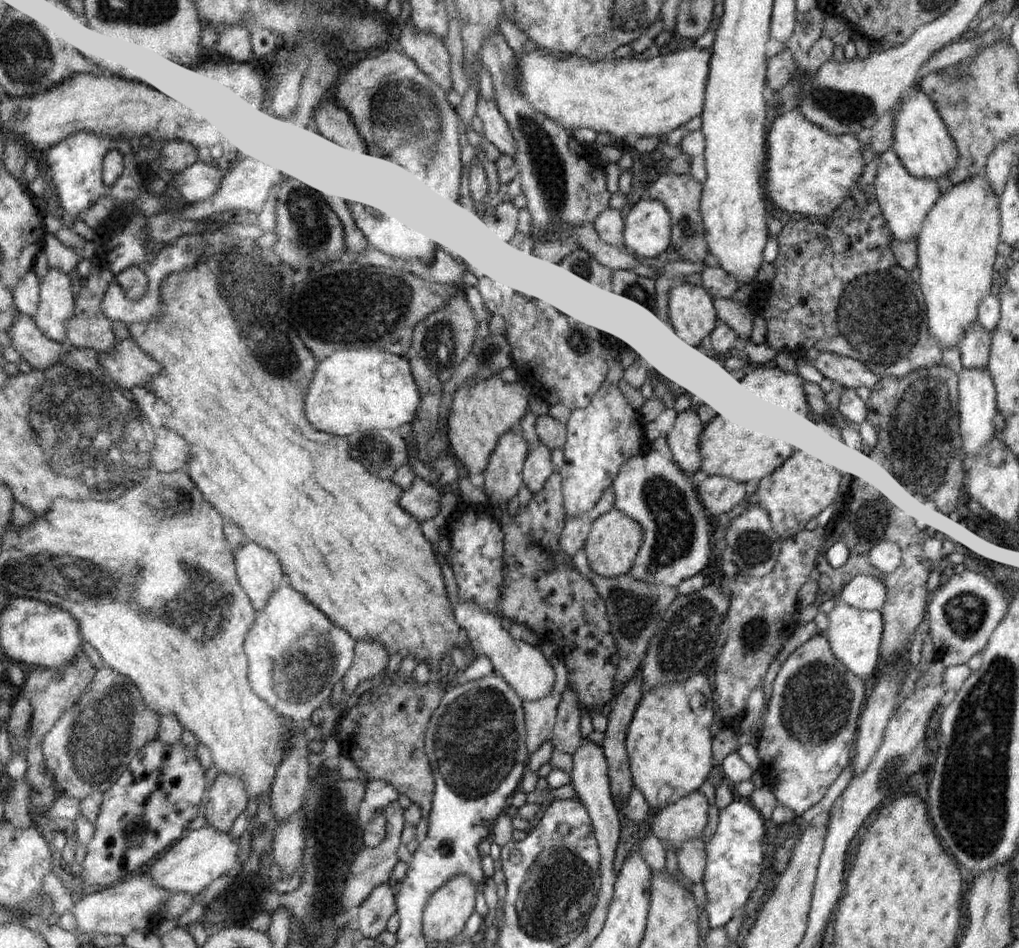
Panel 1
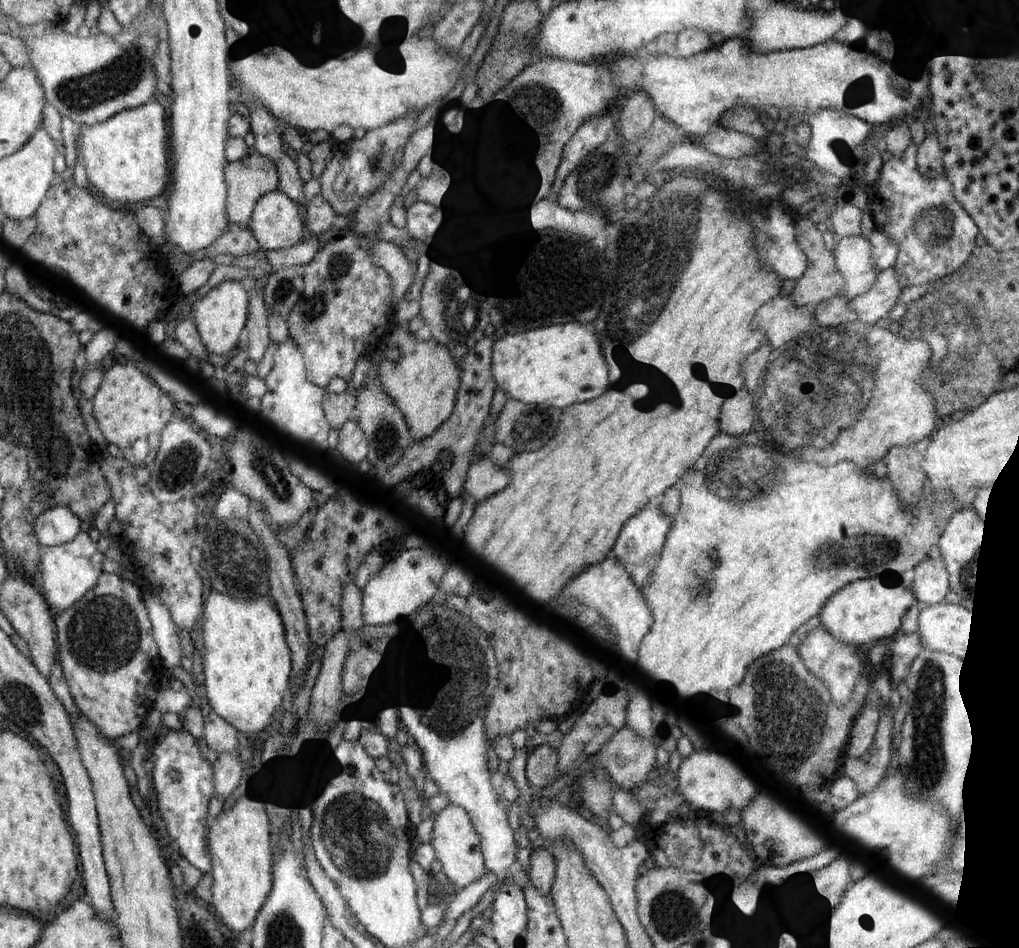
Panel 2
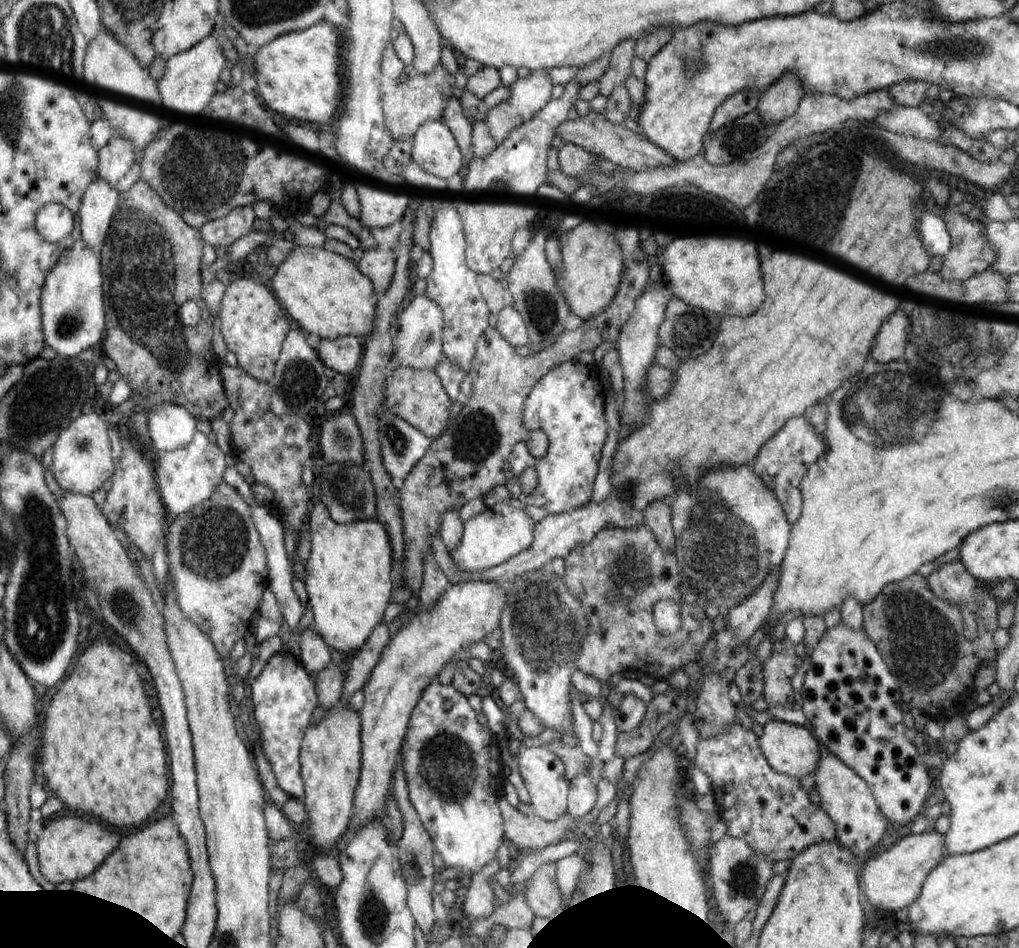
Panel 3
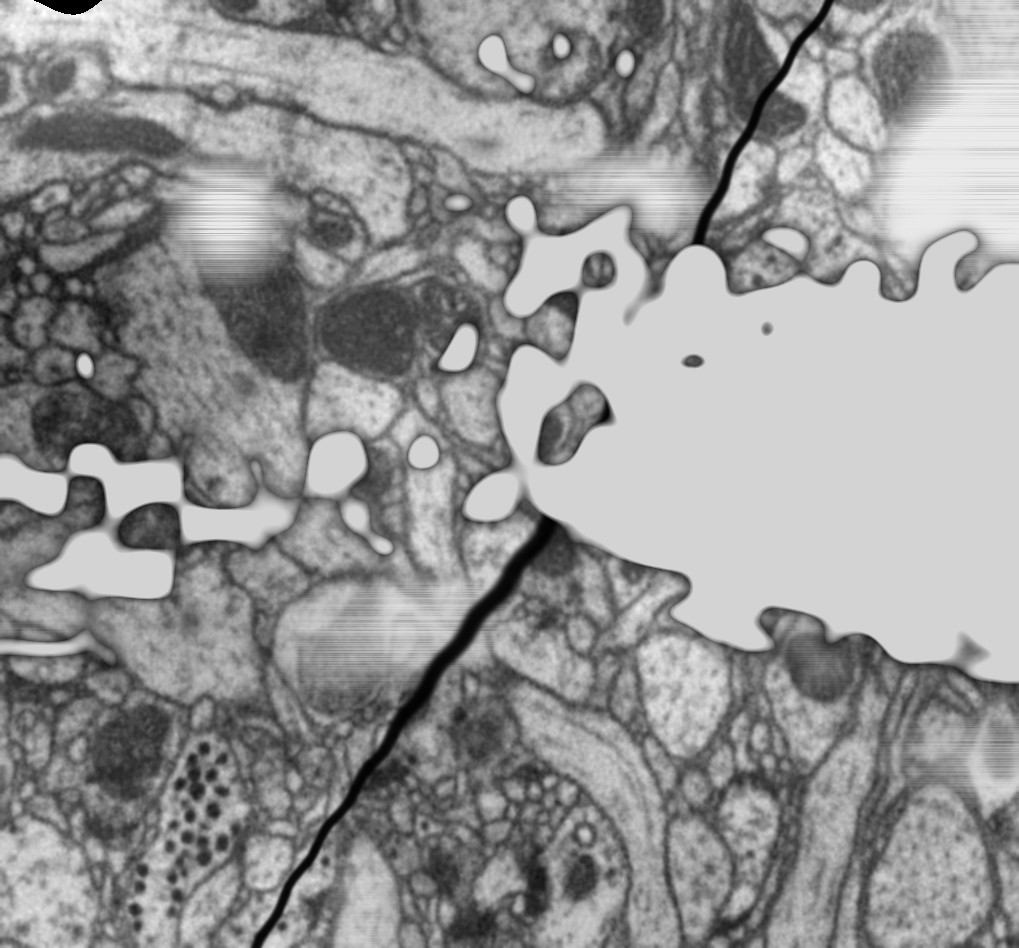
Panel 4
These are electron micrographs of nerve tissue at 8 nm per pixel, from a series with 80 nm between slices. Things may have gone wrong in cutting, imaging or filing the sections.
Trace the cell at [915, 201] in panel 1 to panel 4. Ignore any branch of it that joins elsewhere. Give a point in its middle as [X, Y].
[851, 171]

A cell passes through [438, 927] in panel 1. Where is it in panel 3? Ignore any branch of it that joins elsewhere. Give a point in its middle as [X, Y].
[543, 773]

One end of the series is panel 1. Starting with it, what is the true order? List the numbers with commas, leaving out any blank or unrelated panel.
1, 2, 3, 4

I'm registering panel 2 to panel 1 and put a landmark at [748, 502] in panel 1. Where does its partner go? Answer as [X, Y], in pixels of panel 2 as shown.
[181, 422]

